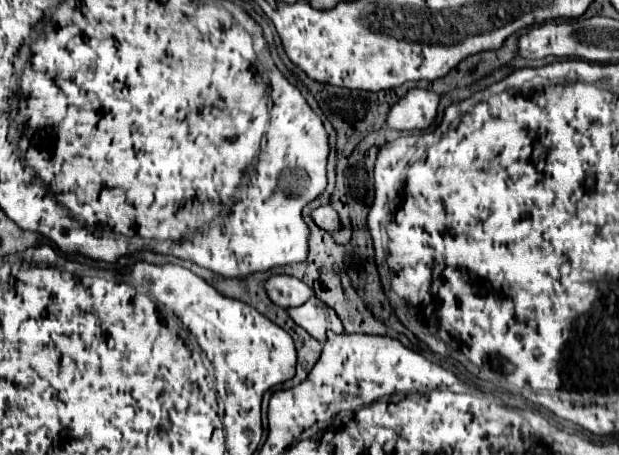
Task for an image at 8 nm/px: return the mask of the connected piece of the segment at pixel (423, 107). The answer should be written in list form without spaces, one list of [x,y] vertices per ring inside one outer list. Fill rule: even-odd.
[[[411,89],[387,115],[387,125],[399,131],[427,129],[437,117],[439,95],[425,89]]]

